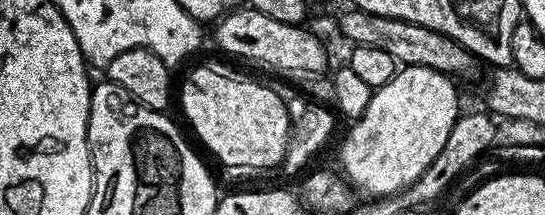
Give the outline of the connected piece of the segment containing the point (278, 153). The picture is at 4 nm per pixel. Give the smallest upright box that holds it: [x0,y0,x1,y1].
[177,67,291,167]

